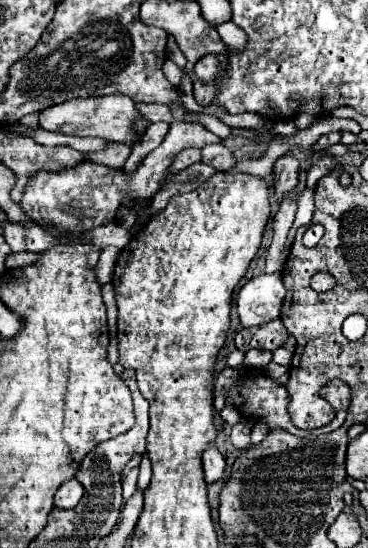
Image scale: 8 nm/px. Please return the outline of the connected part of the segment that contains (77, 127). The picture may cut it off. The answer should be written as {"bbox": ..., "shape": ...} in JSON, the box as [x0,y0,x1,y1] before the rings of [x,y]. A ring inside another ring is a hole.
{"bbox":[38,95,142,145],"shape":[[[106,95],[106,97],[88,97],[88,99],[70,99],[62,105],[54,105],[50,109],[40,111],[38,127],[46,131],[60,131],[66,135],[78,135],[78,137],[100,137],[106,141],[118,141],[126,145],[136,145],[140,137],[132,131],[134,121],[138,121],[142,115],[136,111],[134,101],[126,95]]]}

